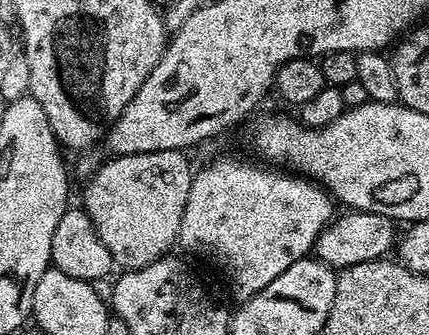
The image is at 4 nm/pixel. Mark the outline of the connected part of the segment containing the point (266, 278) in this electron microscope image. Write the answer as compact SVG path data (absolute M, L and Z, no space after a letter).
M221 157L202 169L198 168L193 175L183 223L177 236L180 248L198 253L201 257L210 257L234 281L233 289L241 299L254 297L267 287L267 283L271 283L271 279L283 275L291 263L310 256L318 235L335 216L333 198L316 181L253 161L244 161L241 157Z

